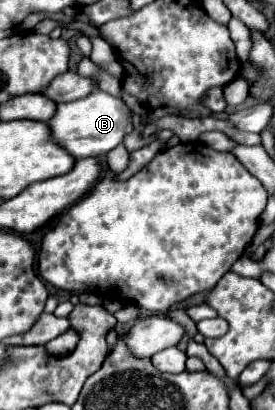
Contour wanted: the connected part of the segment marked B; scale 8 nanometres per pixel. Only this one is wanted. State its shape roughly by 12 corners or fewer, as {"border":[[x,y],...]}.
{"border":[[97,89],[59,103],[53,139],[101,157],[133,131],[123,99]]}

